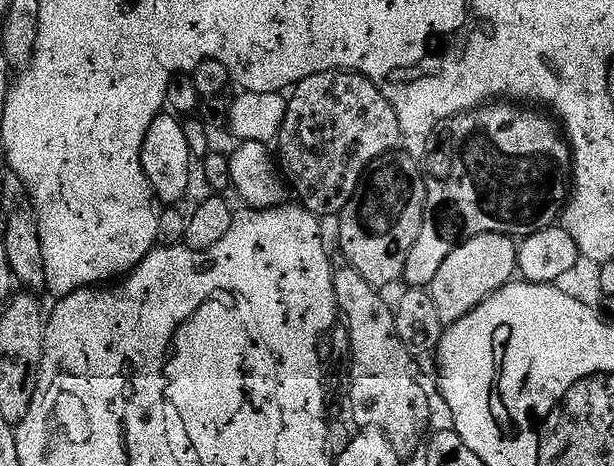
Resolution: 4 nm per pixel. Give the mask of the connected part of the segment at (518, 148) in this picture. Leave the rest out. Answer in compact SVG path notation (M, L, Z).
M494 102L489 106L483 106L475 112L464 112L461 116L454 117L445 126L439 127L433 133L434 149L430 152L430 157L426 160L424 167L424 179L426 182L426 205L422 215L422 225L420 234L412 246L412 250L406 259L406 265L402 271L405 283L414 290L429 289L430 284L436 278L436 270L444 266L444 258L452 254L452 250L457 248L463 240L471 236L482 236L485 232L491 232L497 236L508 236L511 238L530 237L537 232L551 227L561 217L568 199L567 189L558 188L558 140L560 144L560 132L556 127L555 121L549 115L541 116L538 112L517 112L514 108L505 108L505 103Z

